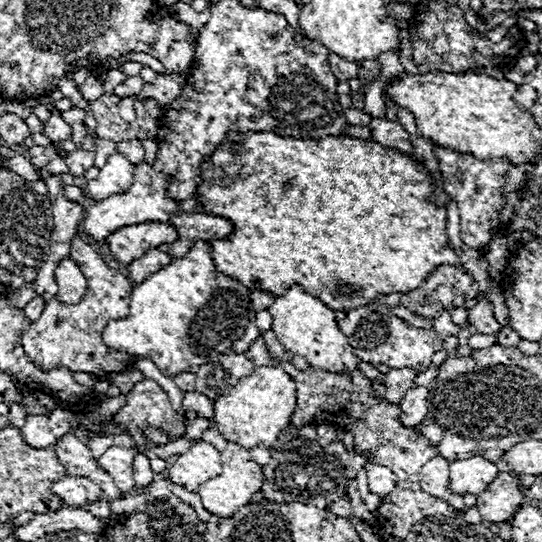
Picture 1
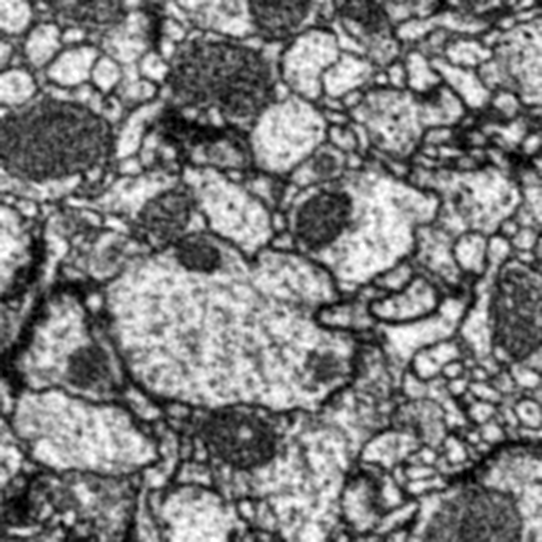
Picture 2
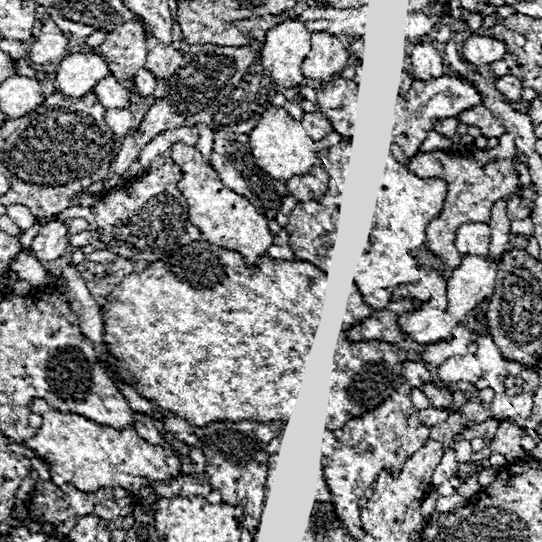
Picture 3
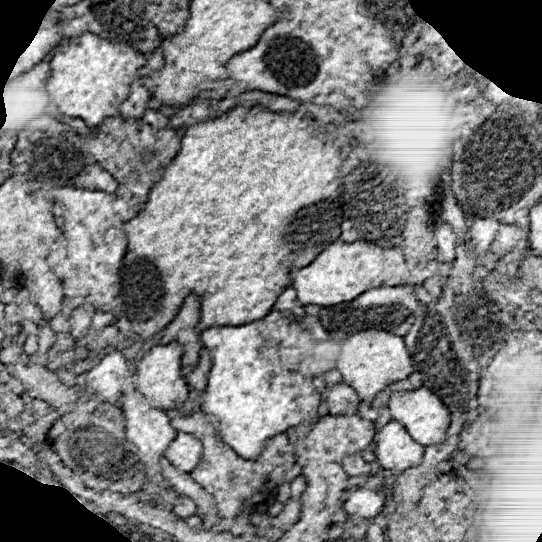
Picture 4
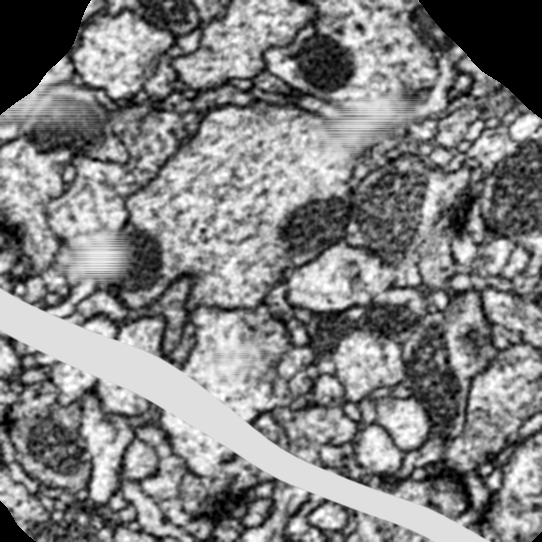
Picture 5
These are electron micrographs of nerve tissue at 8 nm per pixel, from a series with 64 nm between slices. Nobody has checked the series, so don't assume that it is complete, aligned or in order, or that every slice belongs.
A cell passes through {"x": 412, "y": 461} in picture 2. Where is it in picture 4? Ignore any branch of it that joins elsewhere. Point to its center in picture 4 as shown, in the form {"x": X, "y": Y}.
{"x": 22, "y": 308}

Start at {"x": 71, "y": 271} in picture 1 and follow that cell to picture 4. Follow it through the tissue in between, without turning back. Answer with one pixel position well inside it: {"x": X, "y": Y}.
{"x": 184, "y": 452}

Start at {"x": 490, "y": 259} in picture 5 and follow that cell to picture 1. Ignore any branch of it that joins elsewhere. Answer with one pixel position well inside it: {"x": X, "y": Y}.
{"x": 433, "y": 431}

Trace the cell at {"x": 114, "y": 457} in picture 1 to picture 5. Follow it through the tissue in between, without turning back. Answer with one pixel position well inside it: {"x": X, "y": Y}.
{"x": 330, "y": 516}

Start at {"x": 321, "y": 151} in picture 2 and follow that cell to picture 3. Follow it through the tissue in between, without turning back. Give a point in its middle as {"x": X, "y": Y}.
{"x": 310, "y": 186}

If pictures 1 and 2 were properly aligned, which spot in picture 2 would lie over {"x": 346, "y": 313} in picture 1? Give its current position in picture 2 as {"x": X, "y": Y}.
{"x": 196, "y": 230}

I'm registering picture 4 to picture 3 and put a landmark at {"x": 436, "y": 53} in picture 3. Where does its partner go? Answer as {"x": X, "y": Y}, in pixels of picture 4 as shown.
{"x": 363, "y": 516}

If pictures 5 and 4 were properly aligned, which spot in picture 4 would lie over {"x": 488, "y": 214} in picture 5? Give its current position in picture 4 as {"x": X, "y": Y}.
{"x": 463, "y": 200}

